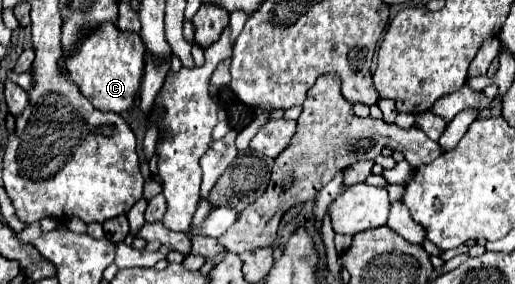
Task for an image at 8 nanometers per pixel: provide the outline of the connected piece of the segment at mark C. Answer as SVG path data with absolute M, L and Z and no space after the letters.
M103 22L71 48L65 58L65 72L79 86L81 94L99 110L125 112L139 96L145 66L145 44L139 34L123 32L113 22Z

